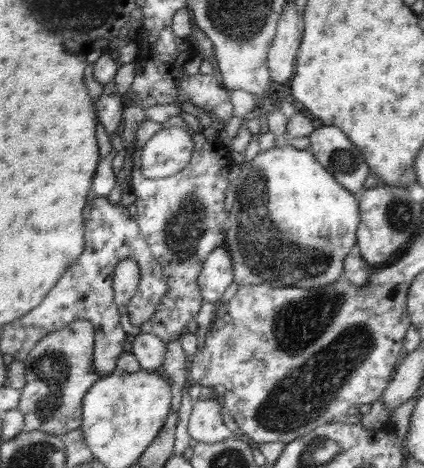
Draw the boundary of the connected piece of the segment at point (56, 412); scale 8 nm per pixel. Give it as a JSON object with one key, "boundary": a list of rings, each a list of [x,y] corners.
{"boundary":[[[77,320],[72,326],[46,336],[30,353],[28,385],[24,387],[19,406],[25,414],[26,430],[43,430],[63,436],[82,428],[85,423],[85,398],[101,379],[94,364],[96,329],[94,321]]]}

